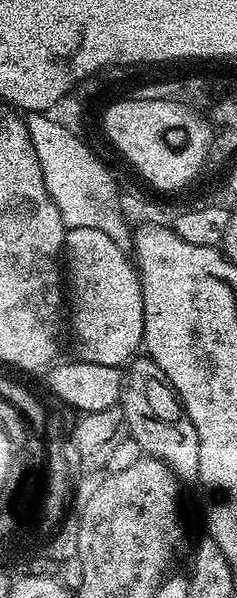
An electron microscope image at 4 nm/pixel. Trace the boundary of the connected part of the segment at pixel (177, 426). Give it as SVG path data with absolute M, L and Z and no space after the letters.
M137 357L128 364L123 375L119 406L125 414L128 434L135 441L139 441L146 456L167 464L178 480L197 479L199 439L195 433L195 425L191 425L191 421L185 416L185 407L165 379L163 369L159 369L153 359Z

